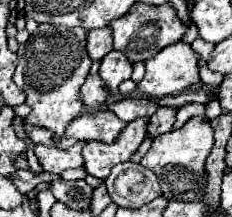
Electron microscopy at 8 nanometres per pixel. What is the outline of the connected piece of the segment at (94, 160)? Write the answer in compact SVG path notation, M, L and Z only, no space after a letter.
M139 117L125 125L125 129L117 135L117 139L107 145L101 141L89 141L83 147L83 159L85 159L85 171L93 177L105 179L111 169L123 161L129 161L129 157L139 149L141 141L147 135L147 117Z

